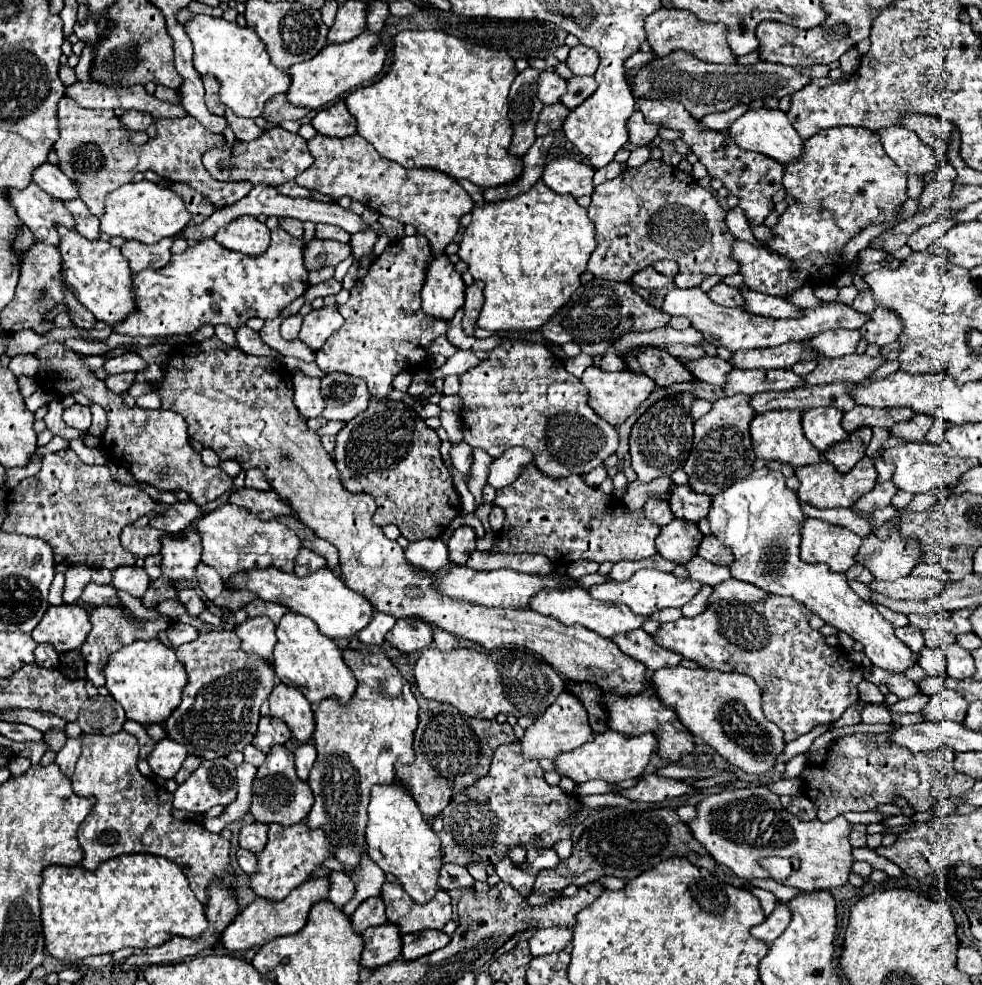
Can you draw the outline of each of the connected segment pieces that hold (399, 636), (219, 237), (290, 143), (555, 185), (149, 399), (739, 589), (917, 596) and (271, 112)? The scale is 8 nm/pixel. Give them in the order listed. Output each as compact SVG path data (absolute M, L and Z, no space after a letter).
M418 617L398 619L396 625L390 629L390 633L386 635L386 641L404 653L412 653L432 643L432 631L434 631L434 625Z
M242 215L222 227L214 237L222 247L246 255L260 255L270 245L270 229L252 215Z
M272 127L250 143L236 143L232 149L226 145L220 149L212 149L204 155L204 167L210 169L210 173L218 181L252 181L254 185L264 183L272 187L292 181L298 173L308 169L312 163L314 157L310 157L306 149L306 141L300 135L288 133L282 127Z
M552 159L544 165L542 171L542 181L556 193L560 195L574 195L574 197L582 197L582 195L592 195L592 177L594 177L594 169L590 165L584 165L580 161L574 159Z
M148 393L148 395L138 397L138 399L136 399L136 405L138 405L138 407L144 407L144 409L158 409L158 407L160 407L160 399L158 399L158 395Z
M728 579L728 581L714 587L708 603L718 601L718 599L738 599L738 601L744 601L744 603L754 603L754 601L766 601L768 597L770 597L768 591L762 591L760 587L756 587L752 583Z
M902 577L898 581L878 581L874 579L868 585L874 593L882 593L888 599L898 599L898 601L922 601L928 599L930 595L936 595L942 591L942 581L932 579L932 577Z
M282 93L268 99L264 105L264 113L262 113L262 117L272 123L280 123L284 119L302 119L304 115L306 115L304 107L298 107L298 109L290 107L290 103L286 103L286 97Z

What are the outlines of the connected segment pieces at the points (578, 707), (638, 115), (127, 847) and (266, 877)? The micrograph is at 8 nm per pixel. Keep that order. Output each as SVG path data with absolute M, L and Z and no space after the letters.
M562 693L546 711L542 717L538 717L526 731L524 737L520 739L522 745L522 757L524 759L556 759L558 755L572 751L576 747L580 747L582 743L588 743L592 739L592 729L588 725L588 715L586 709L582 707L582 703L570 695L570 693Z
M638 109L628 119L626 127L628 127L628 135L630 135L632 145L650 145L658 133L658 127L654 123L646 123L642 111L638 111Z
M126 731L114 735L84 733L82 755L72 775L74 793L80 797L94 797L96 803L78 829L78 843L84 849L82 867L94 871L102 861L124 853L152 853L162 855L188 875L196 897L206 905L208 885L224 881L236 893L238 877L232 869L230 841L218 833L206 831L200 821L178 821L172 817L172 793L158 789L138 767L138 739Z
M304 821L296 825L278 825L272 823L268 831L268 845L262 853L258 853L258 871L252 875L250 887L258 897L268 899L284 899L292 889L310 879L312 871L316 871L326 859L332 857L332 841L324 833L322 827L310 829Z

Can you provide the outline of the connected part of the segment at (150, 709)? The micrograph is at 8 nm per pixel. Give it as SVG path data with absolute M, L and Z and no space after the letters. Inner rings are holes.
M158 639L134 641L118 649L114 655L110 655L104 675L106 689L124 707L126 717L142 725L162 723L162 719L166 719L166 715L170 715L170 711L174 711L174 707L180 703L182 689L188 683L188 675L182 663L176 659L174 649L166 647Z

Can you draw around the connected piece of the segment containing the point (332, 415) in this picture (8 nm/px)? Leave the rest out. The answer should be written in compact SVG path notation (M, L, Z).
M326 373L320 379L322 397L326 401L322 417L328 421L350 421L368 407L370 393L364 379L346 373Z

